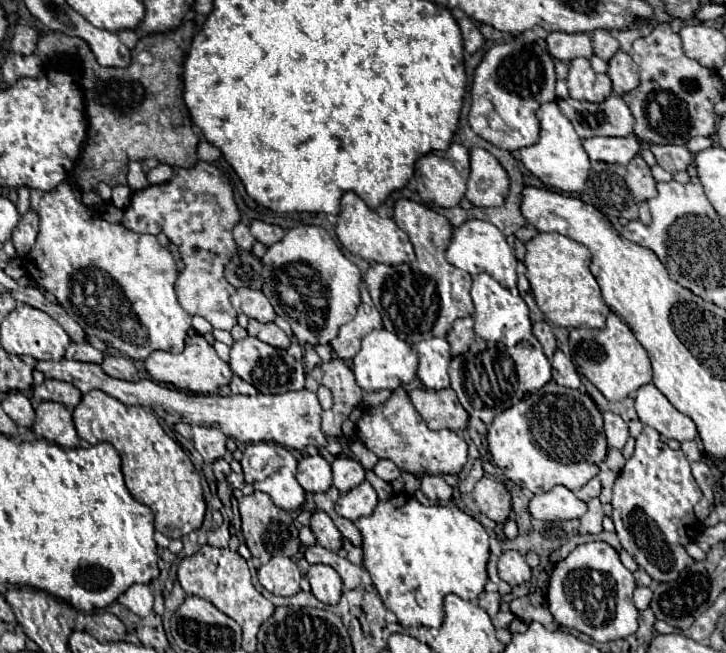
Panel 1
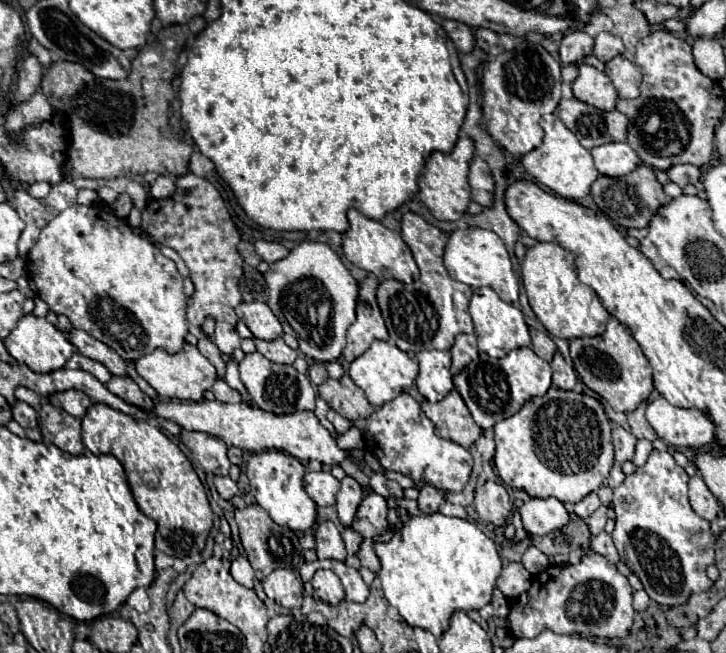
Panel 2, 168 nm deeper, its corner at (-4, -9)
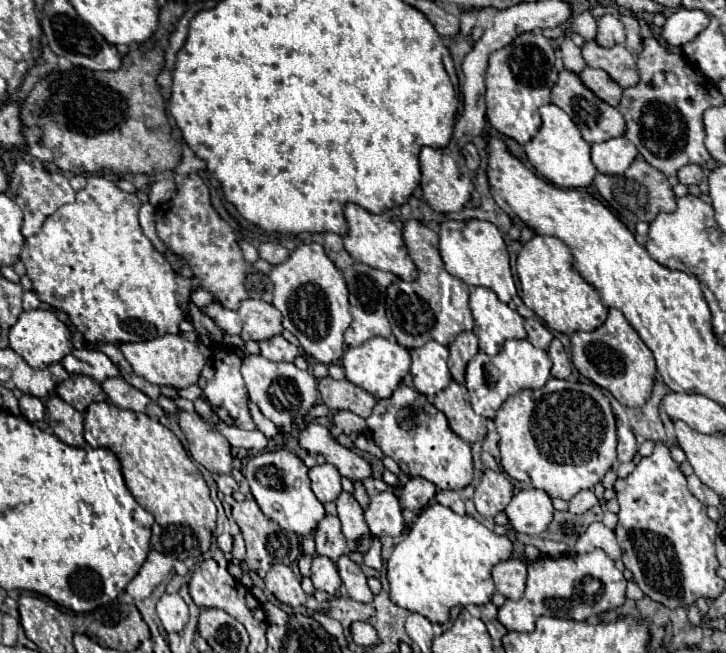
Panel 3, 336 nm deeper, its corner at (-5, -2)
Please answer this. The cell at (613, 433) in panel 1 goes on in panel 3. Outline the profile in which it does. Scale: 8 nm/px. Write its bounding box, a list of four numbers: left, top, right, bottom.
[618,425,636,461]

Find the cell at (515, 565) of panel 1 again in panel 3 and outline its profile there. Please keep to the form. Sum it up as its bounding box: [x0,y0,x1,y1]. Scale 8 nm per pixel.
[492,559,526,599]

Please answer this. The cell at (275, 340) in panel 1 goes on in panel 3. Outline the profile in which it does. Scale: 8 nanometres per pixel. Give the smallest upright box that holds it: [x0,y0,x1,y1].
[260,335,298,361]

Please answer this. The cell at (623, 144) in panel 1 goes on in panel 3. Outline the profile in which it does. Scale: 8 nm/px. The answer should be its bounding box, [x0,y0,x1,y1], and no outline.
[592,137,638,175]

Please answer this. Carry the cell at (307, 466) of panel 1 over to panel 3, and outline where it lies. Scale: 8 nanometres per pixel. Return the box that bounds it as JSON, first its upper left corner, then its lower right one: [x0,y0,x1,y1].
[310,465,342,501]

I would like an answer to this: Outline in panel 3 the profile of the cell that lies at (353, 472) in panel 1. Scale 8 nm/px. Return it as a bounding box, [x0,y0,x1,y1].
[336,493,368,541]

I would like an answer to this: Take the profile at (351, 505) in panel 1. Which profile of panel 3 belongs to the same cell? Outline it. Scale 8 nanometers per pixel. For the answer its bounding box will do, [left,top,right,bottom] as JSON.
[364,491,404,537]

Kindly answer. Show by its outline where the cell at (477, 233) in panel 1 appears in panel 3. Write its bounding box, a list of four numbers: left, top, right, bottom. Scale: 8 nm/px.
[438,219,516,303]

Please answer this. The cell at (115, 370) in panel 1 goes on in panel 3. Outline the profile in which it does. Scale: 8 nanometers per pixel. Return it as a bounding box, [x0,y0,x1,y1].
[102,377,164,419]

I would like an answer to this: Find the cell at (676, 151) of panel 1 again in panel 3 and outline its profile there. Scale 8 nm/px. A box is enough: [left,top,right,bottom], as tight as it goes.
[678,165,704,185]

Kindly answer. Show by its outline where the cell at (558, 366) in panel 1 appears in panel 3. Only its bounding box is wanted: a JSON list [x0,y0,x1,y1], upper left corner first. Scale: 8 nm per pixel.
[548,339,572,379]

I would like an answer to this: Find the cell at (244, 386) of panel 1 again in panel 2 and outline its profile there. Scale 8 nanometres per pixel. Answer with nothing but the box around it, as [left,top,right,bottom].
[213,380,243,402]

